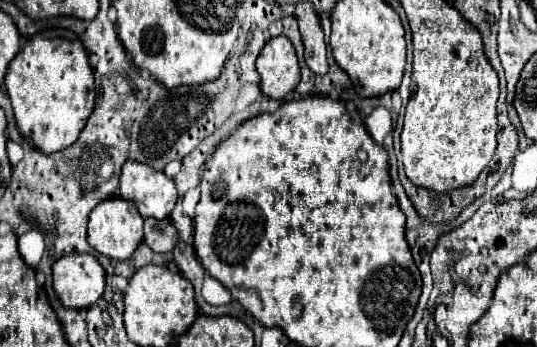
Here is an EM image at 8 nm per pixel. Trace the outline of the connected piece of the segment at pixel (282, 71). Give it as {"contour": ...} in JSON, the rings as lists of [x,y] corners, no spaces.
{"contour":[[[272,37],[256,59],[260,89],[266,97],[282,101],[300,83],[300,67],[294,47],[284,37]]]}

